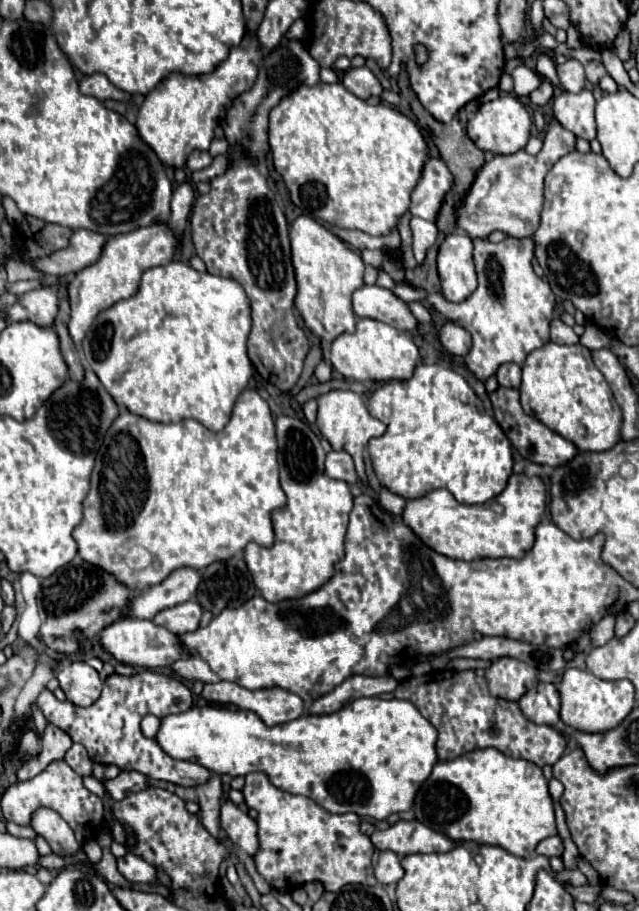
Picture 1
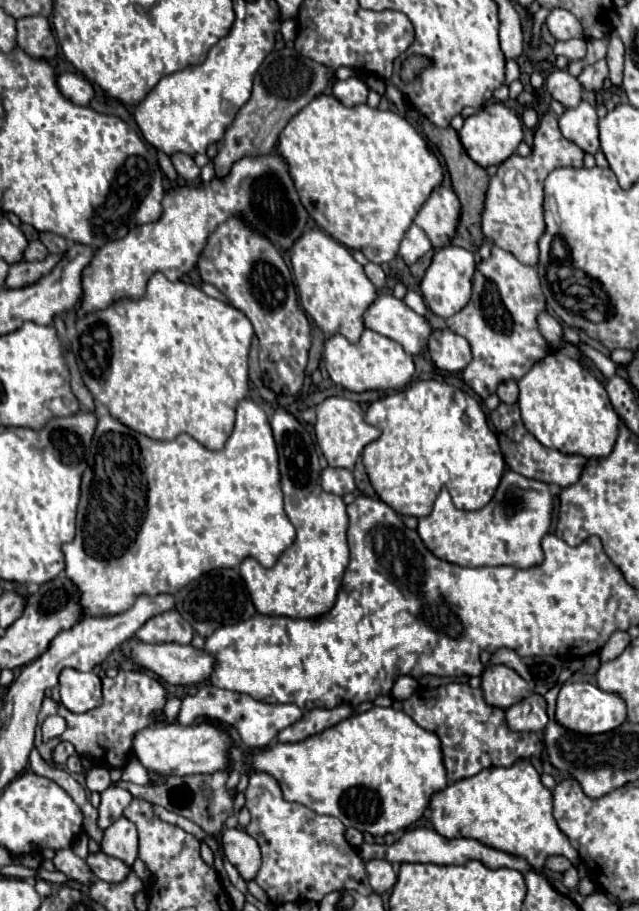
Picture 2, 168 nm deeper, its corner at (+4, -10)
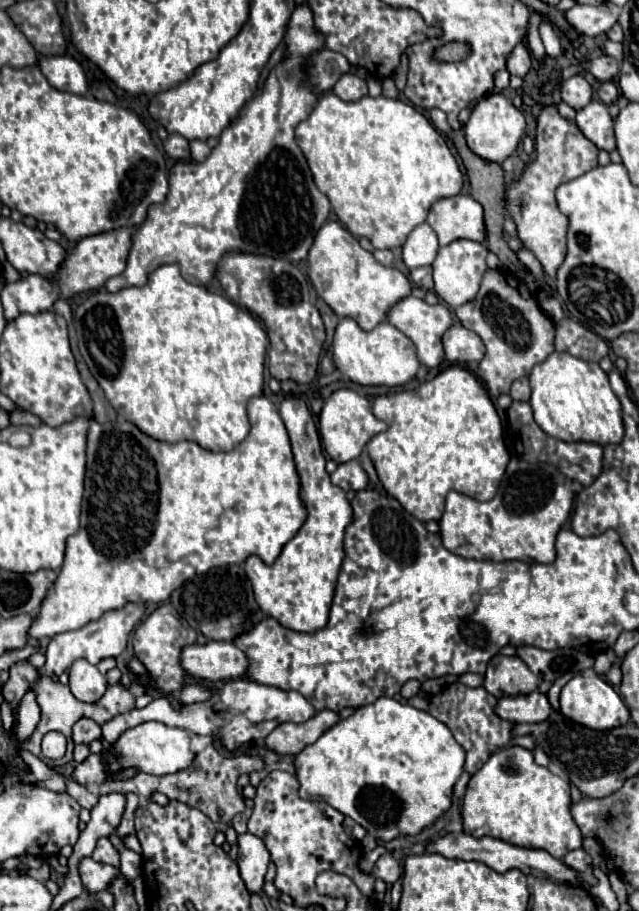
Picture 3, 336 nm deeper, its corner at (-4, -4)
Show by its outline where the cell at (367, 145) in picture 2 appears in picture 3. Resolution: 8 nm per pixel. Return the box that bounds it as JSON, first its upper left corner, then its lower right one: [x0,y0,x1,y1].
[296,93,464,249]

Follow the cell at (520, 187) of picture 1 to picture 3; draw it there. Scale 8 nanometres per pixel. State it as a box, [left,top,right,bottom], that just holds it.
[506,105,598,279]

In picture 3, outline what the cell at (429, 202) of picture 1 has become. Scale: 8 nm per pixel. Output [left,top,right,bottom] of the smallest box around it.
[428,195,486,247]

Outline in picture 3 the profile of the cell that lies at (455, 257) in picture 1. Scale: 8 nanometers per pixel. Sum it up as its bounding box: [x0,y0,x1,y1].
[432,239,488,307]

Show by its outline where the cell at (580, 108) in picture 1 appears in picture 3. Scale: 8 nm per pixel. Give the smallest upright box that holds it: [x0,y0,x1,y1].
[576,101,616,153]

